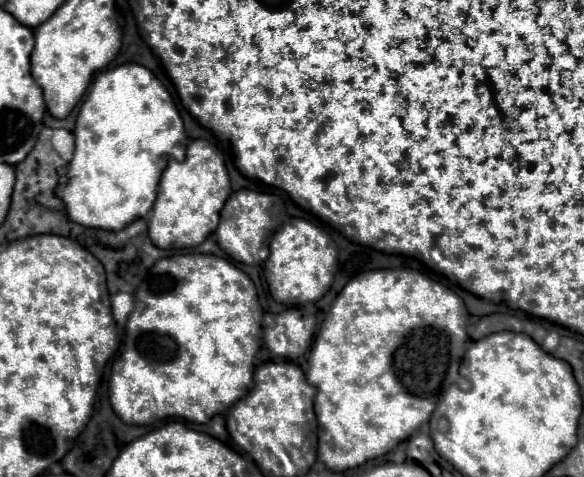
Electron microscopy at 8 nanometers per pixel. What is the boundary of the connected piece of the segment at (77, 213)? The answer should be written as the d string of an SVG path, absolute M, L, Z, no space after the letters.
M121 64L113 70L97 72L91 90L79 110L73 136L75 152L67 166L65 182L55 188L55 196L63 202L65 214L71 222L111 232L117 232L125 228L125 224L131 224L133 220L149 214L157 196L161 174L169 166L171 158L177 162L185 160L189 142L173 98L159 82L159 78L139 64Z

